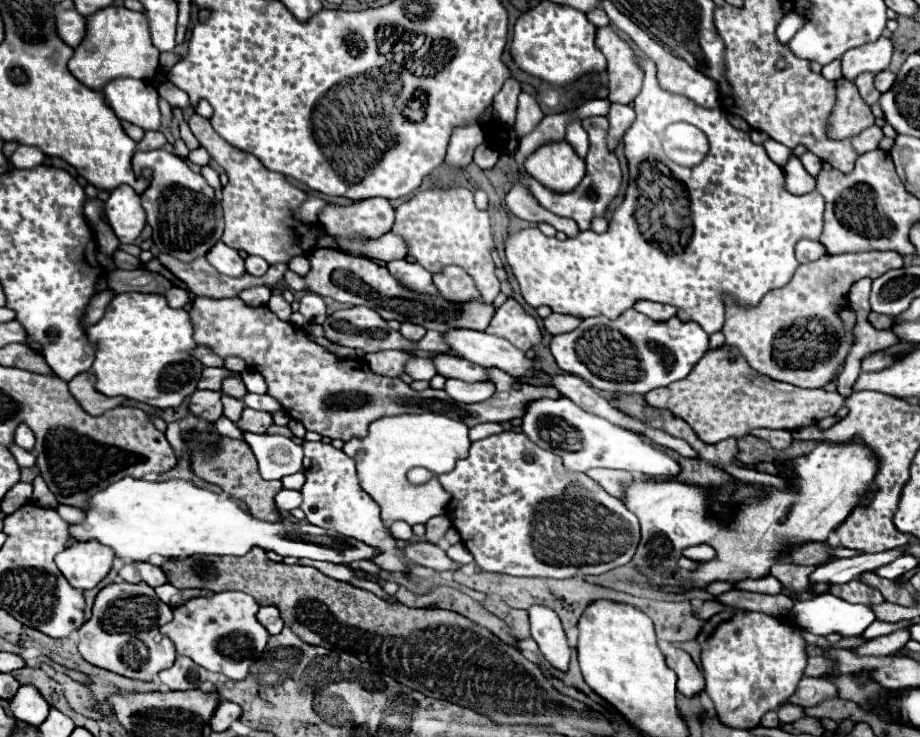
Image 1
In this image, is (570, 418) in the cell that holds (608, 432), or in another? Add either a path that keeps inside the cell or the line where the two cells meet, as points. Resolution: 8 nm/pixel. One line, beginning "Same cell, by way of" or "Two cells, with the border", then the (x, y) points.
Same cell, by way of (589, 425)

